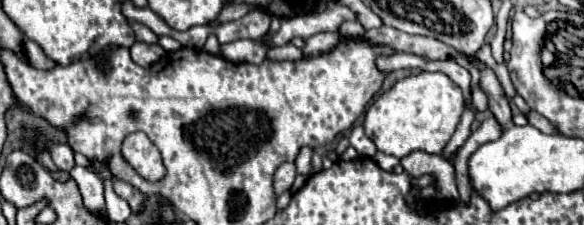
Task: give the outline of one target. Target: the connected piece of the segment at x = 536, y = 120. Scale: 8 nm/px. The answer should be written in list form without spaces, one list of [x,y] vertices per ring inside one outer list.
[[[530,110],[530,112],[526,114],[526,118],[528,118],[528,122],[530,122],[534,128],[538,128],[538,130],[544,132],[544,134],[554,134],[554,132],[556,132],[554,126],[552,126],[542,114],[538,114],[538,112],[534,112],[534,110]]]

